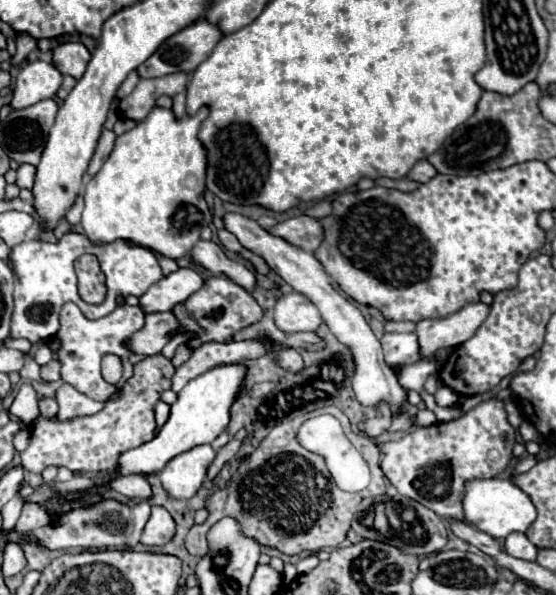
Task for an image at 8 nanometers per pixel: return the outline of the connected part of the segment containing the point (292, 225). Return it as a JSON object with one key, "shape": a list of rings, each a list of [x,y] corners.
{"shape":[[[301,215],[301,217],[293,217],[287,219],[279,225],[275,225],[271,229],[273,235],[287,239],[291,245],[301,247],[305,251],[317,251],[317,247],[323,243],[323,225],[319,219],[309,217],[309,215]]]}

